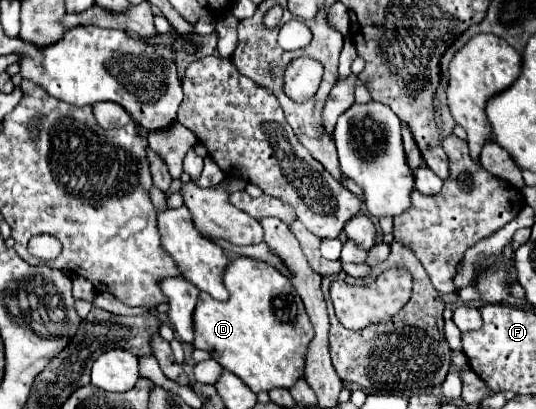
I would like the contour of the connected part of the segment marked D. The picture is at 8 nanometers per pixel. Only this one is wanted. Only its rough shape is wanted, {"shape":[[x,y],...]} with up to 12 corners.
{"shape":[[239,257],[193,347],[253,393],[291,389],[315,337],[295,287]]}

